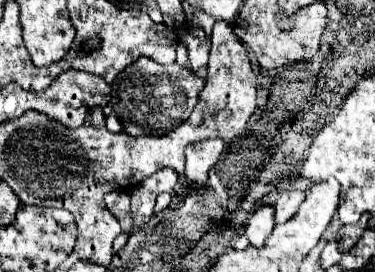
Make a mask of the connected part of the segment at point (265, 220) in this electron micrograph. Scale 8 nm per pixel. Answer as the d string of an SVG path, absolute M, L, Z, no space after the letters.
M263 206L263 208L259 208L259 210L251 216L251 220L249 220L245 232L247 232L247 236L249 236L249 242L251 242L255 248L259 248L259 244L265 244L267 236L271 234L271 230L273 230L273 226L275 226L275 220L273 220L273 218L275 218L273 206Z

